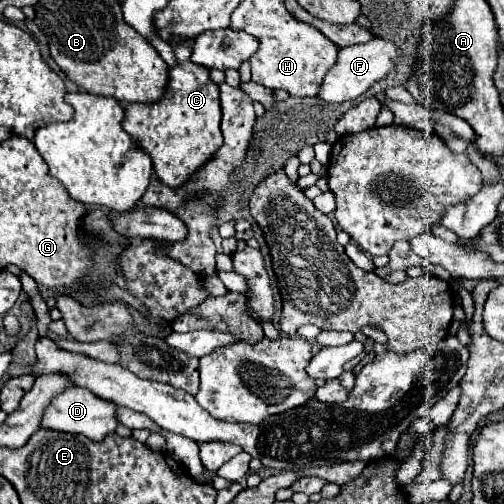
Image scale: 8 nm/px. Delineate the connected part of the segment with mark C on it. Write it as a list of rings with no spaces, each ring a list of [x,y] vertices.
[[[174,36],[172,40],[176,66],[168,70],[168,86],[156,102],[126,104],[124,130],[138,140],[140,148],[150,154],[154,174],[166,186],[180,186],[194,170],[198,170],[220,146],[220,88],[210,80],[210,70],[190,60],[192,46],[186,38]]]

